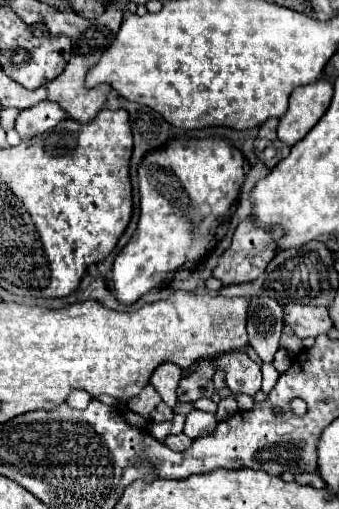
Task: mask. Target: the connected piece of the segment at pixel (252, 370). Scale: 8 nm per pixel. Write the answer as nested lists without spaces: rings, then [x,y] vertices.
[[[245,351],[225,353],[213,359],[213,365],[215,369],[225,369],[225,383],[233,393],[255,395],[261,389],[261,367]]]

